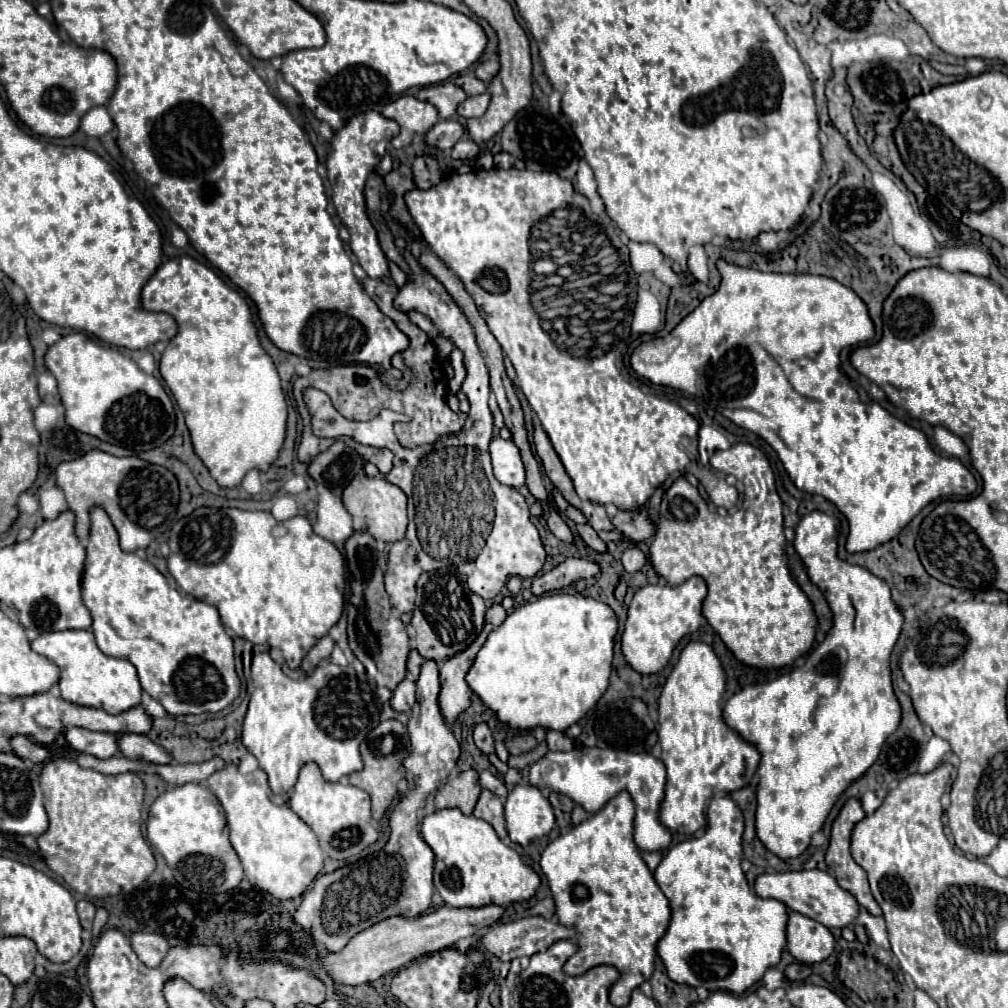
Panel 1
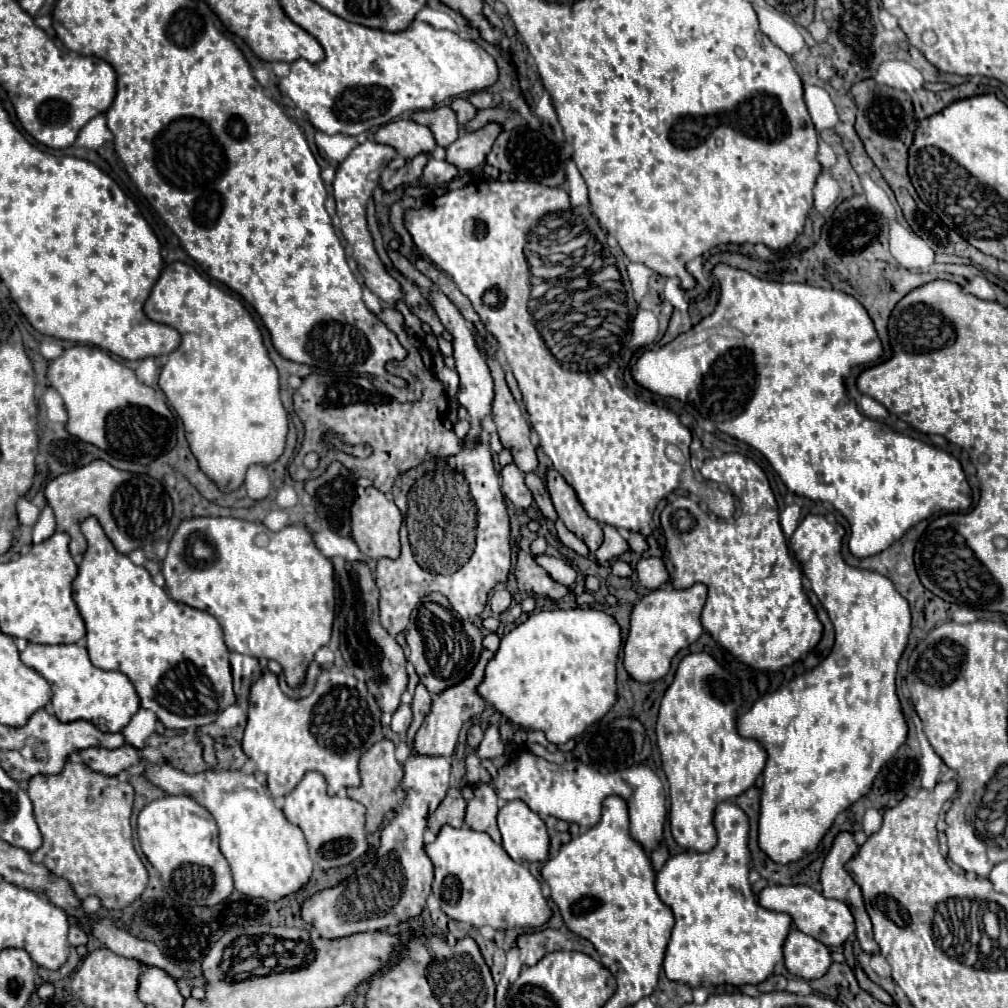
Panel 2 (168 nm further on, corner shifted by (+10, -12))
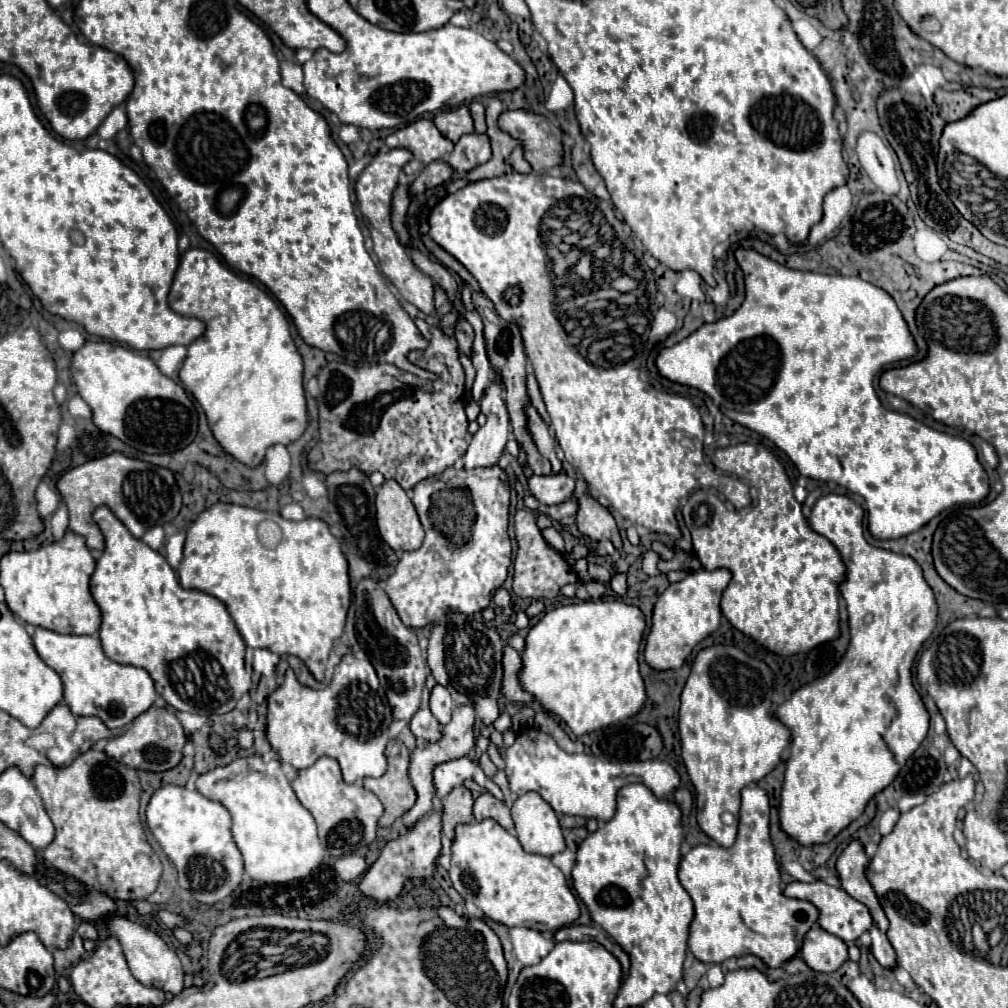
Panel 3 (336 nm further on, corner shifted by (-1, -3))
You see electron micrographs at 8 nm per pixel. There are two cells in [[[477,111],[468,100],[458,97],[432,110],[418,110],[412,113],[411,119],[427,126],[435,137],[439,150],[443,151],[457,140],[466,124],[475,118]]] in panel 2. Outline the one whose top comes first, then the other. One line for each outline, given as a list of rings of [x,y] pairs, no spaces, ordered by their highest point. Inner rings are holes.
[[[461,97],[450,100],[449,105],[453,112],[455,112],[458,125],[462,131],[465,129],[466,124],[475,118],[478,111],[468,100]]]
[[[449,102],[432,110],[418,110],[412,113],[411,119],[417,124],[427,126],[431,130],[441,151],[453,144],[462,132],[458,125],[456,114],[450,108]]]

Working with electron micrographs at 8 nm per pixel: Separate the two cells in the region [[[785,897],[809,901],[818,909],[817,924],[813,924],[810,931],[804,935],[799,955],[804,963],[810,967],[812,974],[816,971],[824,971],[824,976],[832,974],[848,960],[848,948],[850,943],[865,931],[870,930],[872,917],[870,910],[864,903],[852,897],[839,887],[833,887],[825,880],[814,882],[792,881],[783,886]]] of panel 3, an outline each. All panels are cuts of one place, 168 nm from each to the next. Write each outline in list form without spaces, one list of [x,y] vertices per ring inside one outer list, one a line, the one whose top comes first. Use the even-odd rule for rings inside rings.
[[[816,880],[814,882],[792,881],[783,886],[783,894],[785,897],[809,901],[812,905],[815,905],[818,909],[817,924],[824,931],[843,939],[848,945],[855,943],[855,940],[862,933],[869,931],[873,922],[870,910],[864,903],[850,897],[841,888],[831,886],[825,880]]]
[[[813,924],[810,931],[804,935],[799,955],[810,967],[812,974],[824,971],[824,976],[828,976],[848,960],[847,946],[843,939],[824,931],[820,925]]]

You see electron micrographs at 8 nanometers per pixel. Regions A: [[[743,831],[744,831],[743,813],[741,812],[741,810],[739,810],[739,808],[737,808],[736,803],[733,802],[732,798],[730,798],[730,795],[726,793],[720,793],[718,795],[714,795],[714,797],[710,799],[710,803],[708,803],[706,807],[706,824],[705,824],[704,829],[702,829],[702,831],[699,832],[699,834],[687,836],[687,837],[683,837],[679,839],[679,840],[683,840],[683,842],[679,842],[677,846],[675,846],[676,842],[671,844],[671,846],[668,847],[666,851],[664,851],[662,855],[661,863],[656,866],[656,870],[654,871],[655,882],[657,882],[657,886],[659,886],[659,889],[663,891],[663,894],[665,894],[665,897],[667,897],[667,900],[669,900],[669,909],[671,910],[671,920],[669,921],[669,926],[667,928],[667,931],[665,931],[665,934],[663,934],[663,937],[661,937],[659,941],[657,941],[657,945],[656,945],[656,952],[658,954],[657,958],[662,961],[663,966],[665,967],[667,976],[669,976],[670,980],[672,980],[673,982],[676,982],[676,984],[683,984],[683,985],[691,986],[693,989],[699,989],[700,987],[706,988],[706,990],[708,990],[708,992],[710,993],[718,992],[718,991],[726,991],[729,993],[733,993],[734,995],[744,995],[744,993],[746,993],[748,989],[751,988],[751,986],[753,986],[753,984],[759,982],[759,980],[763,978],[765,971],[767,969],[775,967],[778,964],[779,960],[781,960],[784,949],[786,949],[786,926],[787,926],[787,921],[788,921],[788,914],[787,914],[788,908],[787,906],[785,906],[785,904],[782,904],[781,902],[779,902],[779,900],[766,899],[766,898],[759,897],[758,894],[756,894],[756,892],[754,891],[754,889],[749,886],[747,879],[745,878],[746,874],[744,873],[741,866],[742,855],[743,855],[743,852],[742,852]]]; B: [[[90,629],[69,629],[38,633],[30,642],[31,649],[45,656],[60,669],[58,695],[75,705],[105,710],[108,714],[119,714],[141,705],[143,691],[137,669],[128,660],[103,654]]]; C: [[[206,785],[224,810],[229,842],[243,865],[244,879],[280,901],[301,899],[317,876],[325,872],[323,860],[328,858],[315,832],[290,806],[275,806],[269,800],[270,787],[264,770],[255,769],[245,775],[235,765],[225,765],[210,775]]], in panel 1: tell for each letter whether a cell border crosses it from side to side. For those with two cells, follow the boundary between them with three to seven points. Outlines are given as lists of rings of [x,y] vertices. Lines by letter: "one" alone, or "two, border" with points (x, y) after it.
A: one
B: one
C: one

